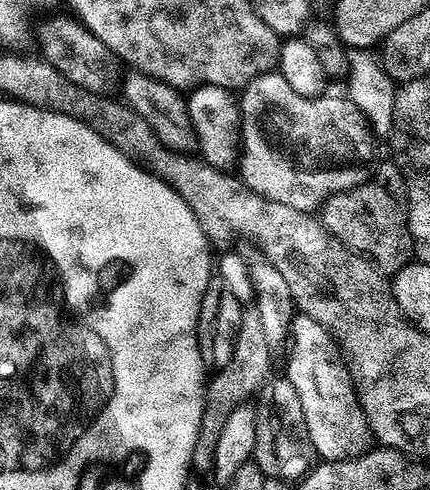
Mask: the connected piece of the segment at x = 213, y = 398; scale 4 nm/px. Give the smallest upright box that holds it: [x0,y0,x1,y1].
[192,308,274,472]

